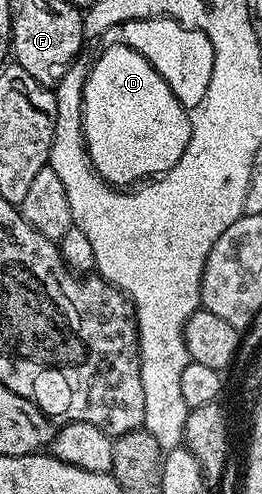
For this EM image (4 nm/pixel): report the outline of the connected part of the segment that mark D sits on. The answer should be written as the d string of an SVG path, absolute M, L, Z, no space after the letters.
M116 41L115 44L109 46L88 70L86 85L83 87L83 129L84 139L87 145L87 154L91 159L91 166L95 168L95 171L98 172L100 177L106 180L107 183L121 189L138 184L140 181L166 174L167 171L181 159L182 153L185 153L185 149L188 148L189 137L192 136L192 123L188 108L185 108L179 99L175 97L168 83L157 73L149 61L122 41Z

